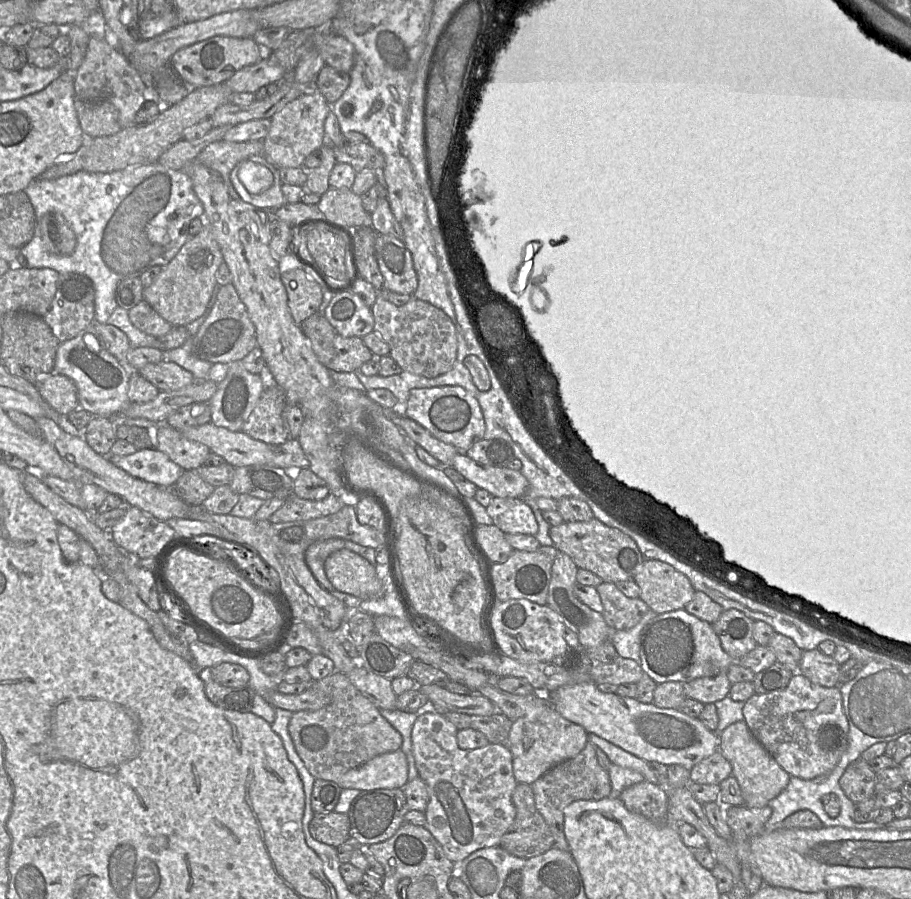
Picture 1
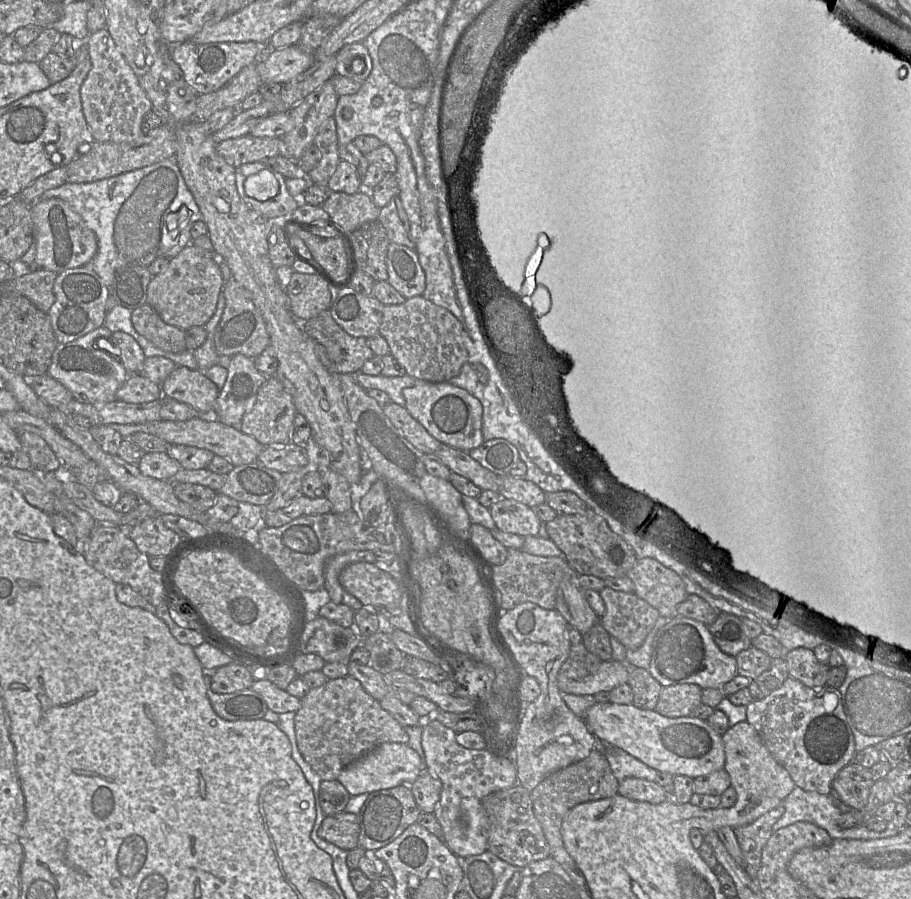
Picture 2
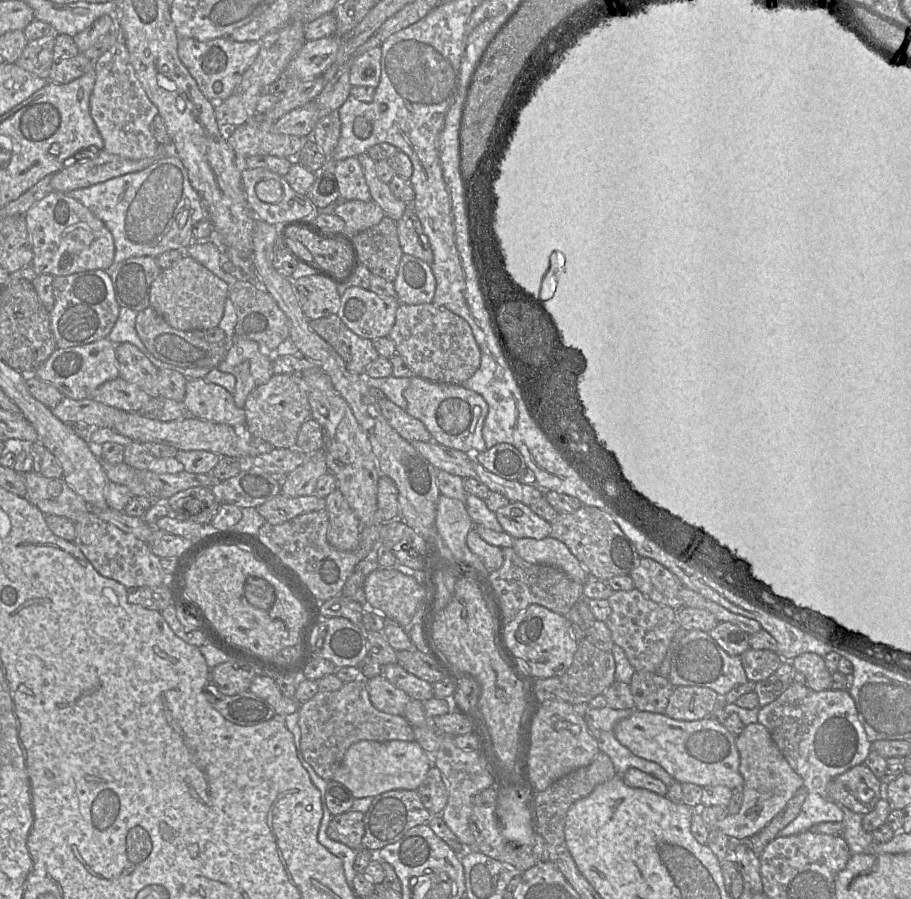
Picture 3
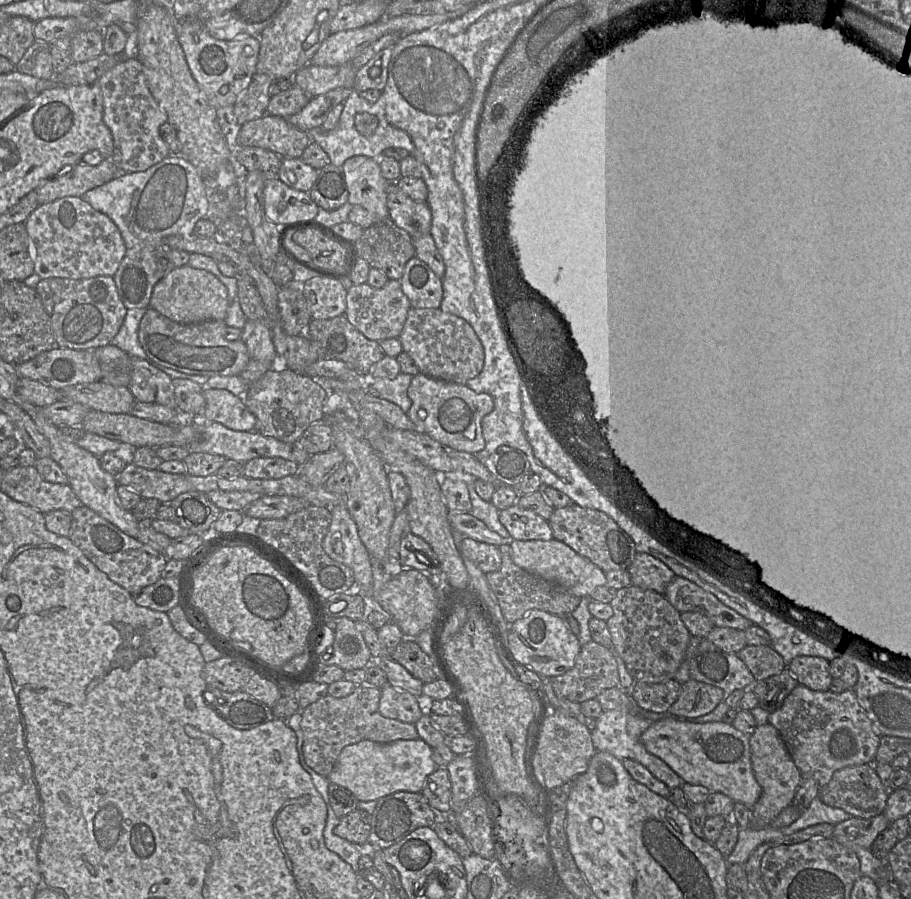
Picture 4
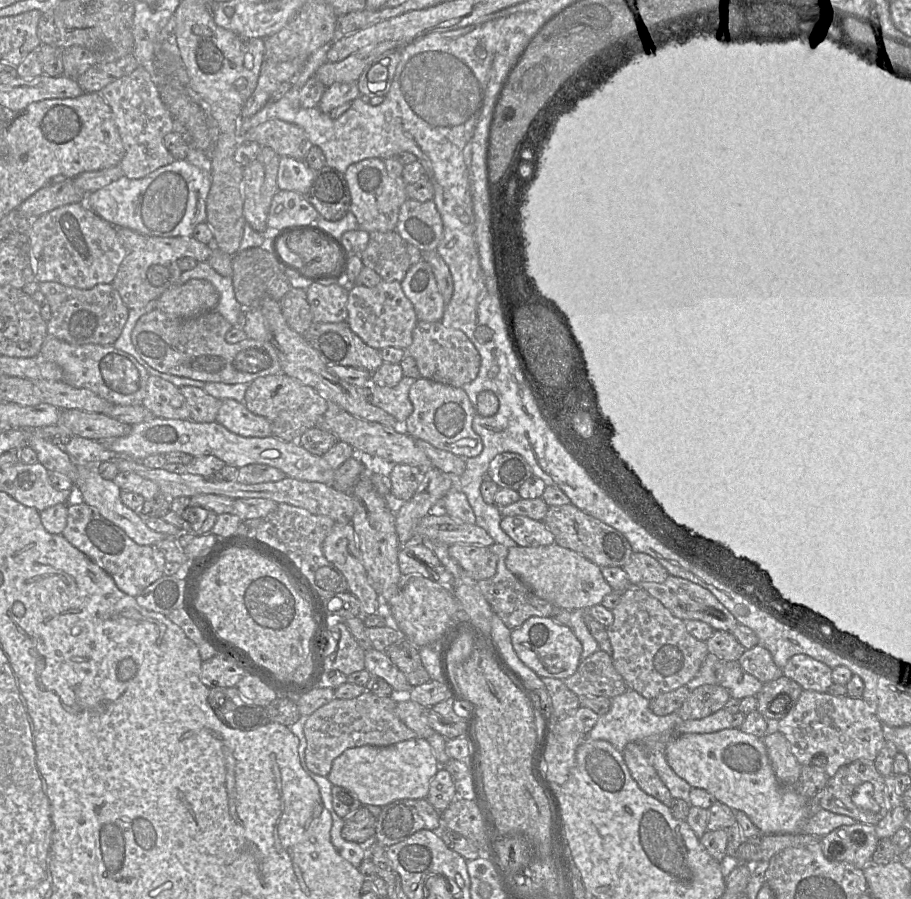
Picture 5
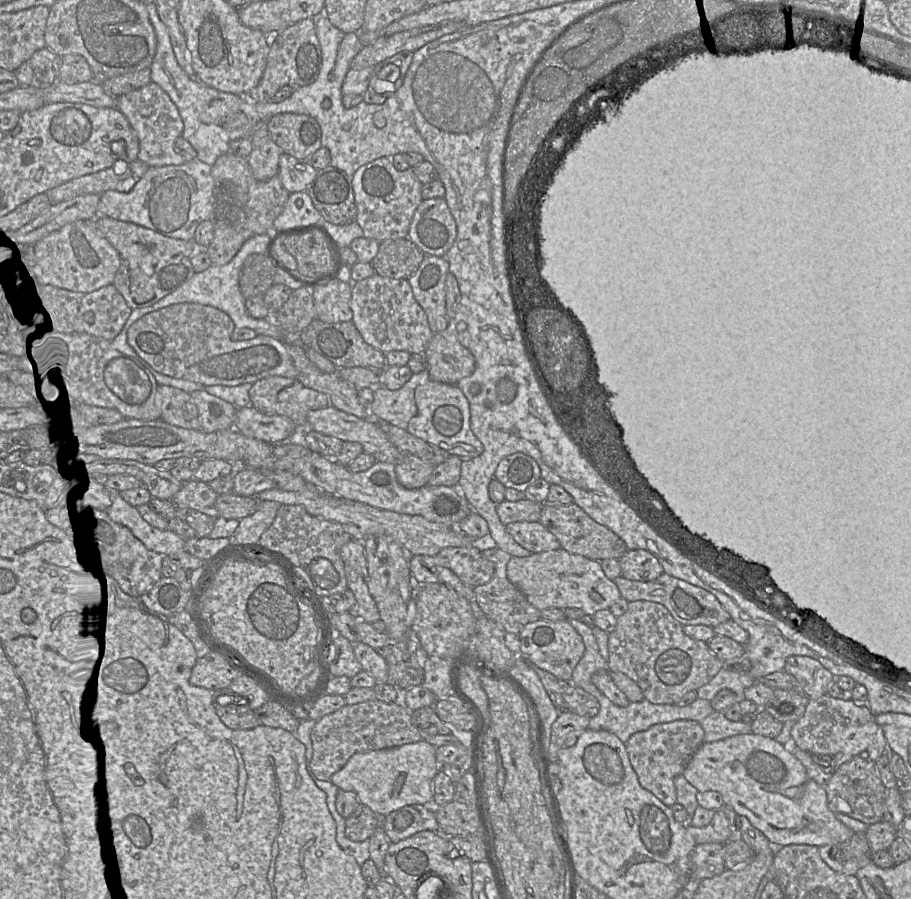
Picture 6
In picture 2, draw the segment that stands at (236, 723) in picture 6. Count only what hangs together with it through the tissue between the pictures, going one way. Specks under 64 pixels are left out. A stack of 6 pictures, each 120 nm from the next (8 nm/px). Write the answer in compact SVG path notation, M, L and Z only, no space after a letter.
M205 672L206 695L215 713L229 721L263 719L268 711L264 699L251 688L217 693L211 687L211 673Z

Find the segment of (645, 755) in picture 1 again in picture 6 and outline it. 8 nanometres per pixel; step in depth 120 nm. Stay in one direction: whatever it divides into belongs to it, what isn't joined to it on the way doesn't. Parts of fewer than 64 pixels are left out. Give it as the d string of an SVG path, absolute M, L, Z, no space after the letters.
M740 734L715 742L704 742L694 753L682 775L697 791L717 791L725 805L745 816L775 848L791 844L817 847L850 839L855 832L840 822L828 808L826 789L810 779L802 763L773 738L759 734Z

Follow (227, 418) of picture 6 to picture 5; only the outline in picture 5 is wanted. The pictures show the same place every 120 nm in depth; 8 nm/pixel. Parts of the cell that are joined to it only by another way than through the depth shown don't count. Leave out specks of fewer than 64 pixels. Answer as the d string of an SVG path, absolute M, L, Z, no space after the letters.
M183 386L179 389L188 403L191 420L199 423L216 421L223 400L209 395L203 388Z

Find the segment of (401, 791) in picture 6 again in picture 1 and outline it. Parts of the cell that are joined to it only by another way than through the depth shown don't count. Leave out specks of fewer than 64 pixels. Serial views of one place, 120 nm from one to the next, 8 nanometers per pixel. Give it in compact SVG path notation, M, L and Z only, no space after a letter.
M399 749L376 756L360 767L347 771L337 783L342 789L360 791L401 788L408 782L408 763Z

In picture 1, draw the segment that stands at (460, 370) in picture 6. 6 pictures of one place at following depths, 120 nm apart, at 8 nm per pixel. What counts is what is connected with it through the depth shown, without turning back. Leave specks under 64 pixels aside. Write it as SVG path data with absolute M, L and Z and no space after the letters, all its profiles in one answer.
M379 293L371 310L374 317L373 331L387 343L389 356L402 370L434 378L452 369L457 355L456 330L442 310L414 297L406 304L396 306Z

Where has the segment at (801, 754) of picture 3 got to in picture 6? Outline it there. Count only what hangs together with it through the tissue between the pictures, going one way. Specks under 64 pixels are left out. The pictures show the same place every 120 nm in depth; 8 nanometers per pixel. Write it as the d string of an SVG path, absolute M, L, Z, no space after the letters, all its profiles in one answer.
M825 694L817 699L809 699L803 716L791 727L791 738L794 745L812 756L830 756L834 759L834 770L856 756L864 756L876 761L887 753L888 744L882 728L867 705L855 703L851 698L843 700Z

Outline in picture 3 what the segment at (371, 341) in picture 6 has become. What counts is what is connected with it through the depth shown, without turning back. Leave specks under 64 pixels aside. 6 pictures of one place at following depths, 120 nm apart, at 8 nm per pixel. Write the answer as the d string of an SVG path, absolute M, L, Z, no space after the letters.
M349 286L341 295L337 316L355 334L374 340L388 337L401 303L396 297L381 297L369 289Z

